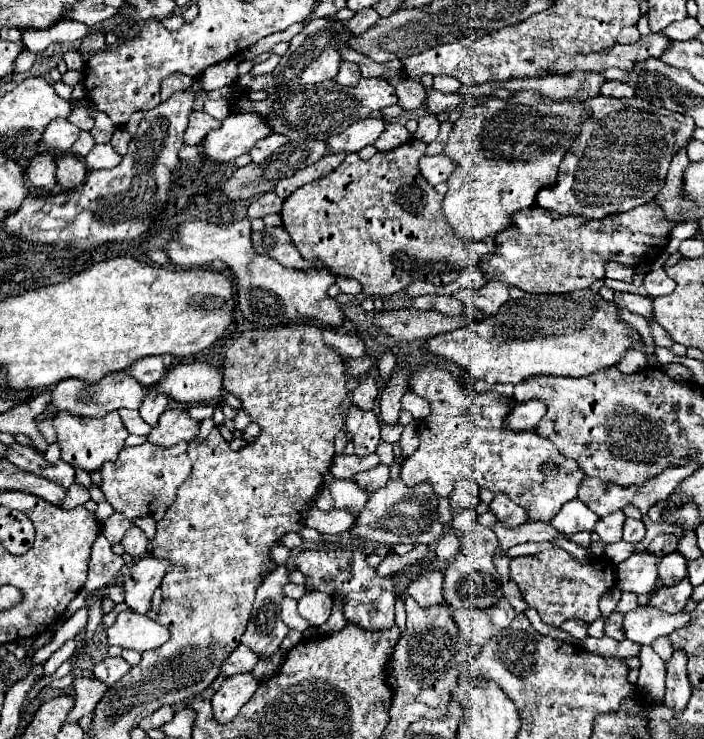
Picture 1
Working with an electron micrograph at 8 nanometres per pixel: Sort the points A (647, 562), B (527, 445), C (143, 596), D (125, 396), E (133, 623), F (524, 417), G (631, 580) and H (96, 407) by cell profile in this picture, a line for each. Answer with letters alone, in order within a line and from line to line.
A G
B
C
D H
E
F

